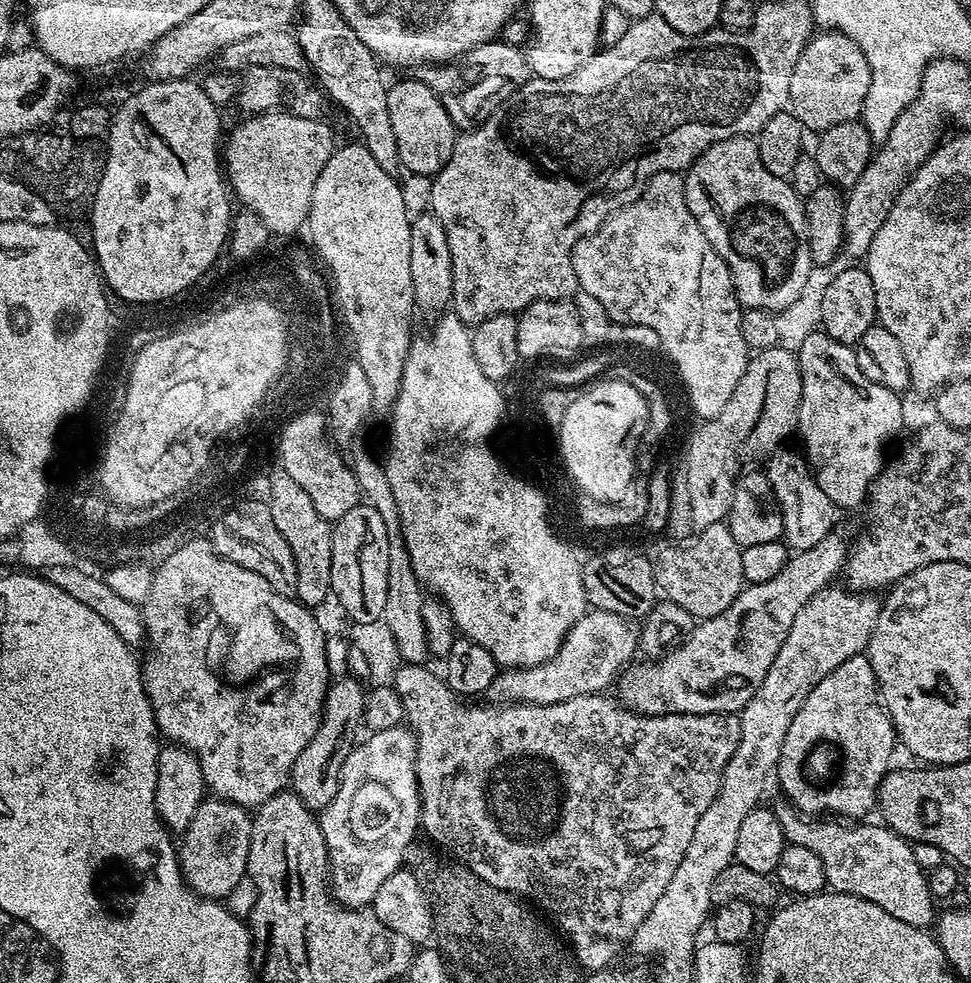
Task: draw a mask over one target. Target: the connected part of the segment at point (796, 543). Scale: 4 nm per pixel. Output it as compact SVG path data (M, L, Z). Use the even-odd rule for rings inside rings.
M788 446L777 448L767 457L766 471L776 501L780 503L784 523L783 539L789 549L804 552L818 546L818 542L822 542L822 538L826 538L826 534L830 534L837 527L838 509L834 502L830 502L830 498L826 498L826 494L822 494L822 486L818 486L807 459L799 451L796 452L791 452Z

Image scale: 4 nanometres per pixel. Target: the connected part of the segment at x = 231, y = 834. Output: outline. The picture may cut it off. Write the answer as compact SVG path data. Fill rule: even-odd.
M205 798L198 806L198 814L182 834L178 855L180 872L189 888L206 900L223 901L230 890L246 875L250 854L252 816L249 809L229 800Z

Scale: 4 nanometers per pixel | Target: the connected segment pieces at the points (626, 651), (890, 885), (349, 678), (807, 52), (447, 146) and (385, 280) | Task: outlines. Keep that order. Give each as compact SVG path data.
M592 608L566 634L562 646L546 662L529 668L497 671L486 696L493 705L537 704L550 706L579 696L595 696L613 683L633 663L638 652L638 632L625 617L610 610Z
M787 802L774 808L778 826L789 844L806 846L806 850L822 858L827 887L833 892L854 894L882 906L886 914L894 914L898 922L906 922L925 930L933 927L938 915L937 901L928 889L928 877L914 862L912 844L883 823L845 822L840 818L821 818L803 815Z
M344 674L342 676L341 680L333 679L329 683L328 692L324 695L324 710L320 714L318 730L314 734L314 738L310 738L310 742L306 742L306 750L302 750L302 754L298 754L298 762L294 762L290 777L291 791L295 792L298 798L302 798L302 802L311 812L317 814L323 812L326 806L330 806L334 794L338 794L340 775L342 774L342 756L341 753L338 754L336 751L343 746L344 739L355 730L356 724L358 728L364 715L365 685L352 675Z
M820 30L798 54L794 74L790 74L790 94L787 107L809 133L819 134L830 126L860 120L866 94L870 94L870 66L866 54L846 34L835 30Z
M419 78L400 80L396 85L392 84L388 88L387 109L390 112L391 129L394 130L395 141L398 144L401 169L405 173L413 172L414 175L425 176L425 178L435 176L442 170L442 166L446 166L458 135L454 122L450 122L450 114L446 114L446 106L438 102L438 94L434 94L434 90L430 90L430 86L426 86Z
M363 143L344 144L330 154L318 182L314 182L314 194L310 198L310 210L306 221L306 233L312 239L318 255L324 259L334 304L345 316L343 327L356 343L355 363L370 381L373 409L391 409L402 386L402 370L406 366L408 351L414 339L412 312L416 308L414 286L410 278L410 226L408 204L399 188L397 177L382 170L370 150Z

